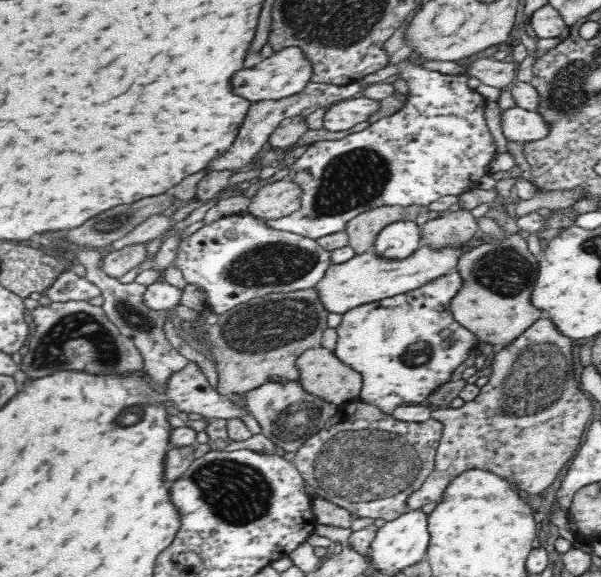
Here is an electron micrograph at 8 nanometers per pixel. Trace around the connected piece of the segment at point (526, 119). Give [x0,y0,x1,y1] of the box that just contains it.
[500,106,549,143]

